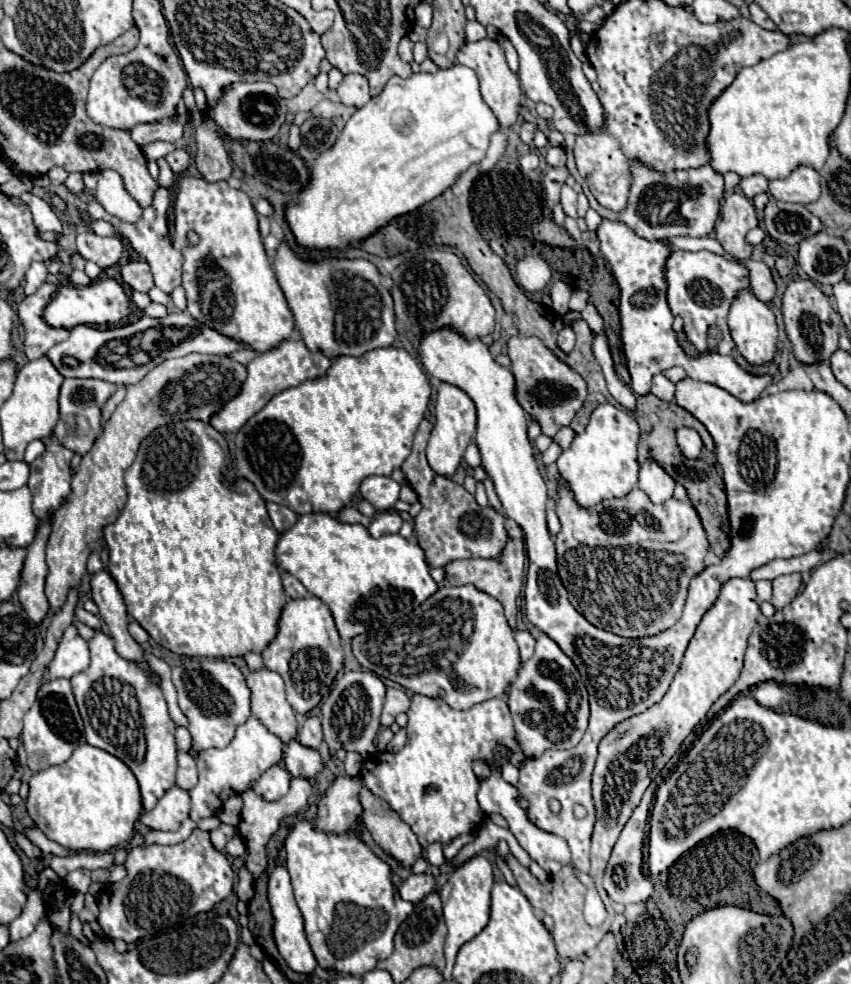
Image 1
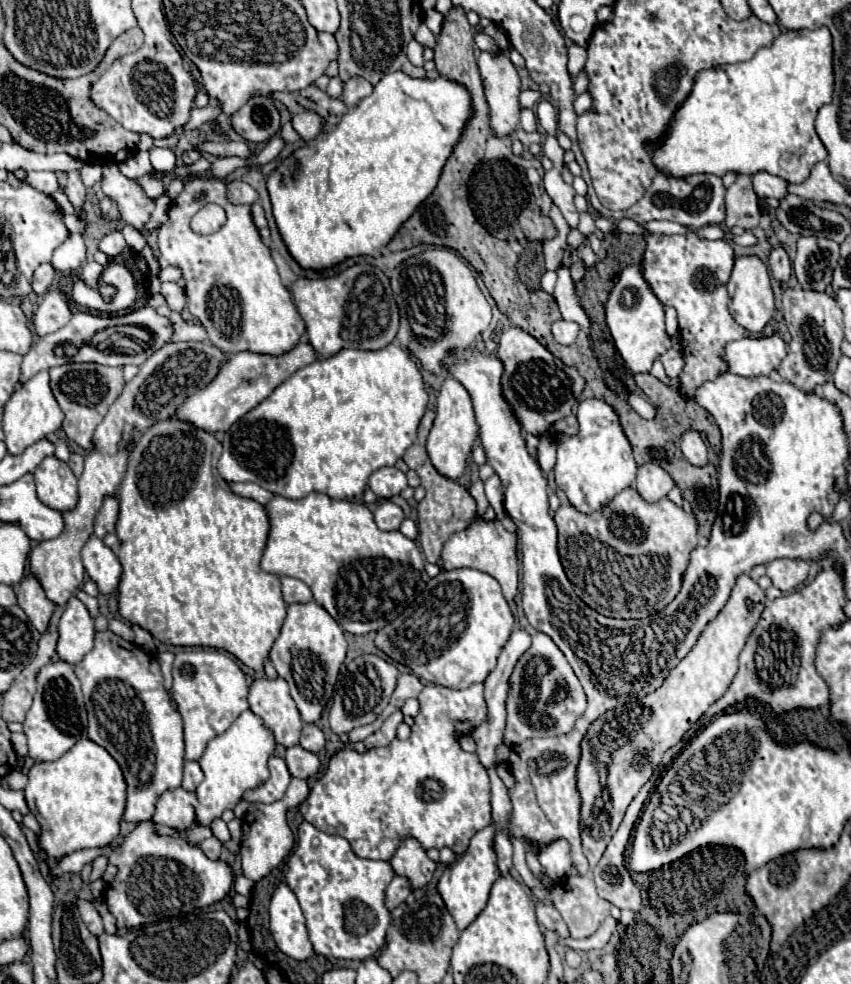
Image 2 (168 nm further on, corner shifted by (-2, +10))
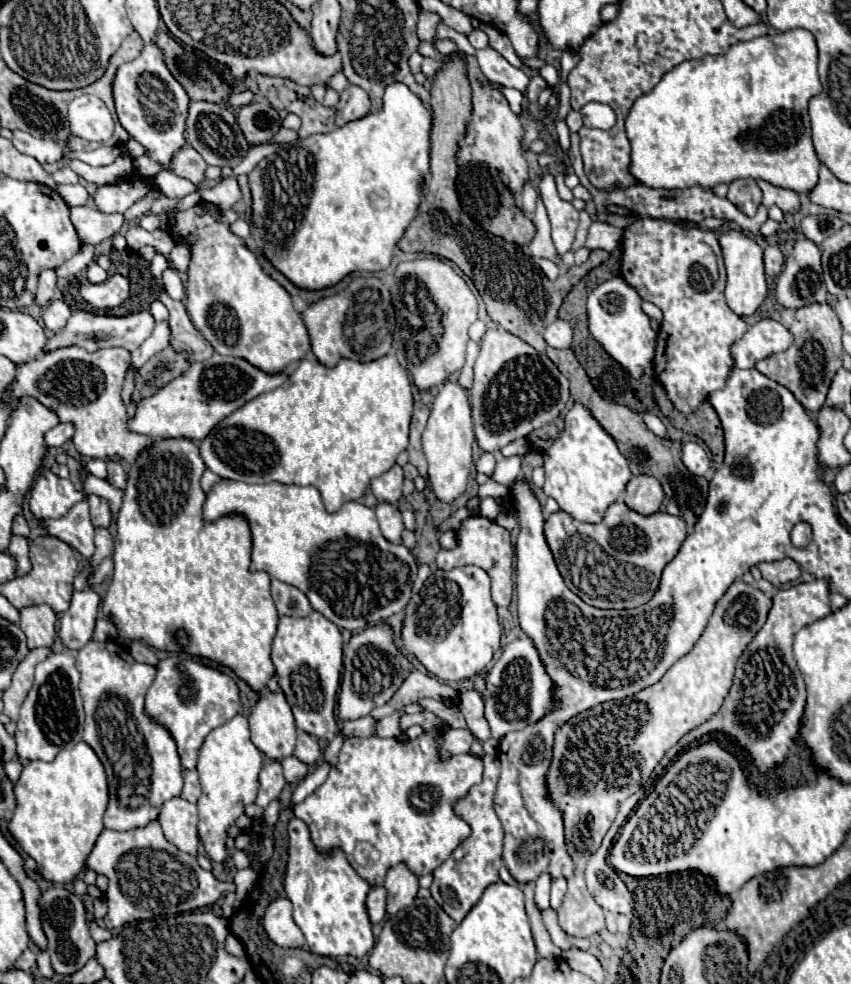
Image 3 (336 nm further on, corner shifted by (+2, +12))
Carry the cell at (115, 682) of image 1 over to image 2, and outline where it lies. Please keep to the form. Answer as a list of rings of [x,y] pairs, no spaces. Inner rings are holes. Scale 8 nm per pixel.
[[[96,632],[94,648],[74,666],[88,710],[88,738],[102,746],[122,768],[126,780],[124,822],[152,820],[156,800],[182,782],[184,738],[182,716],[172,708],[154,656],[114,632]]]

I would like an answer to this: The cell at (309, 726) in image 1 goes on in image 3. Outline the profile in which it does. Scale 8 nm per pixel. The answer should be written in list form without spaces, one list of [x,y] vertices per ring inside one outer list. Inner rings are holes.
[[[298,730],[298,742],[296,742],[296,748],[294,748],[294,756],[298,760],[314,766],[314,762],[318,762],[322,758],[318,740],[314,736],[306,734],[304,730]]]

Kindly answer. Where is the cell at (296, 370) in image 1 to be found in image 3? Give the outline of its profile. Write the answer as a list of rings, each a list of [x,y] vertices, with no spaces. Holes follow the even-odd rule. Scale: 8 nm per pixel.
[[[212,354],[208,360],[194,362],[184,376],[172,380],[154,396],[142,400],[136,406],[134,418],[128,420],[128,428],[150,438],[190,438],[200,442],[222,418],[238,410],[238,406],[244,406],[258,394],[282,386],[286,378],[288,372],[268,374],[244,358]]]

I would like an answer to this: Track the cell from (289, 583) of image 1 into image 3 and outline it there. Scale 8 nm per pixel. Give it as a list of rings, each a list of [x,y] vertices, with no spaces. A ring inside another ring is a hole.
[[[272,580],[272,598],[280,616],[308,616],[312,612],[306,594],[280,580]]]

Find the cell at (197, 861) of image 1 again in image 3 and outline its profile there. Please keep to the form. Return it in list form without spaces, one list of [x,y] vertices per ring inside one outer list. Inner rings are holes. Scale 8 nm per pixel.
[[[156,820],[144,828],[126,832],[104,830],[86,864],[108,878],[108,914],[104,918],[108,930],[162,914],[176,914],[214,904],[228,888],[212,872],[200,868],[194,856],[170,844]]]

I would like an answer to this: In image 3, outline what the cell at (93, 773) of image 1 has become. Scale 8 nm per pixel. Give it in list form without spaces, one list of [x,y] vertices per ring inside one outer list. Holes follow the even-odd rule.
[[[78,742],[70,750],[62,750],[52,762],[28,762],[22,770],[20,780],[14,784],[14,794],[18,804],[14,818],[10,820],[12,836],[18,840],[22,850],[32,856],[38,866],[42,866],[42,878],[60,884],[72,882],[84,868],[86,858],[94,848],[94,842],[98,840],[98,834],[102,834],[104,830],[102,816],[108,802],[108,782],[100,758],[94,754],[94,750],[90,750],[90,746],[86,746],[86,742]]]

